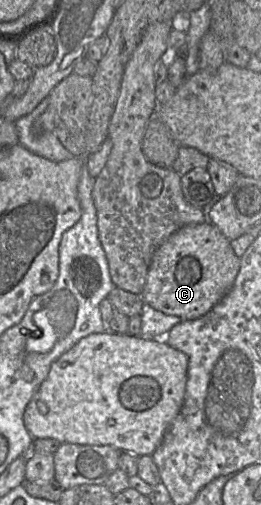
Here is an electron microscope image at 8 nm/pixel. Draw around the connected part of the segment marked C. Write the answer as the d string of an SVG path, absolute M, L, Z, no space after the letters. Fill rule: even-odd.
M211 222L189 224L172 234L155 252L142 291L144 303L183 320L207 314L232 288L241 266L231 240Z

